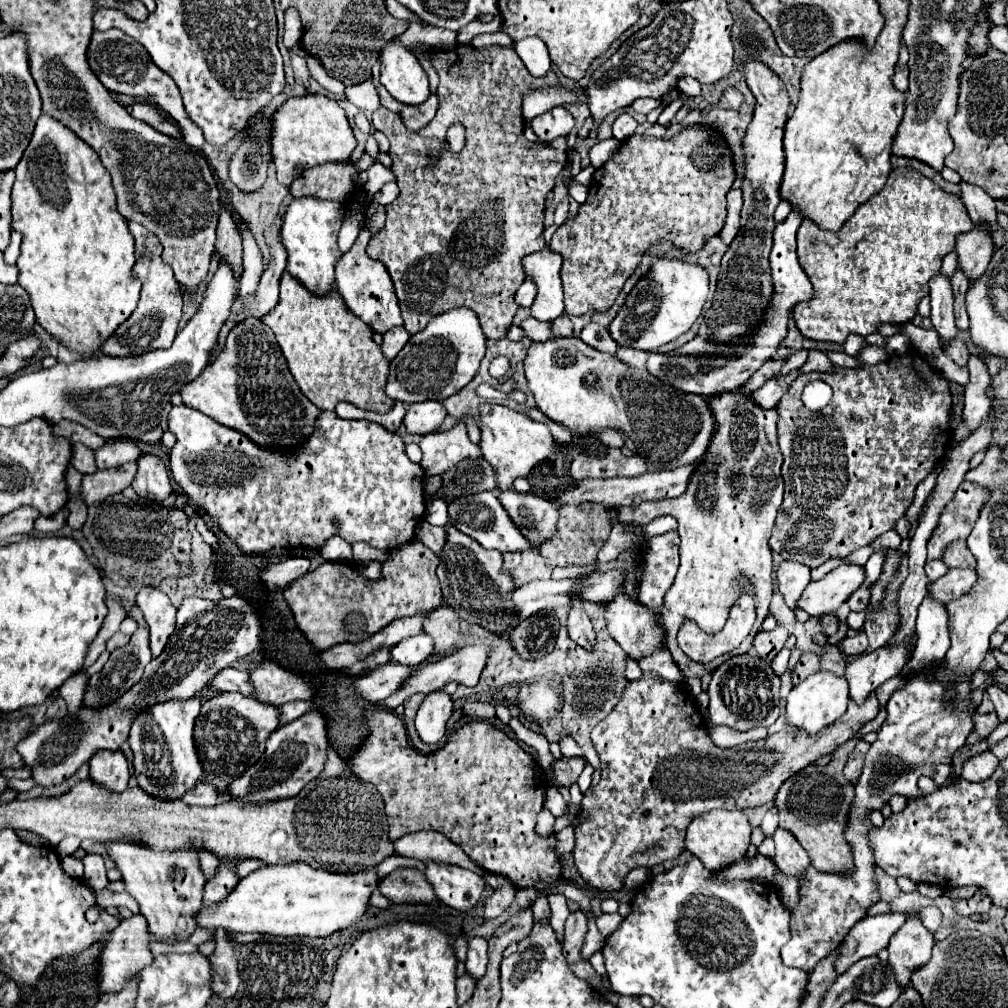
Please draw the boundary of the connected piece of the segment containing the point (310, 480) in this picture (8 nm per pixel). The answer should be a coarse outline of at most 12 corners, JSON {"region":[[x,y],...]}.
{"region":[[188,406],[170,472],[248,556],[394,550],[424,518],[402,436],[324,410],[296,450]]}

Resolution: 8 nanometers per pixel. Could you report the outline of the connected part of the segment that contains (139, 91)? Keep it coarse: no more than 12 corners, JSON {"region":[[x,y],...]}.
{"region":[[94,30],[88,64],[110,90],[154,98],[202,148],[174,80],[122,30]]}

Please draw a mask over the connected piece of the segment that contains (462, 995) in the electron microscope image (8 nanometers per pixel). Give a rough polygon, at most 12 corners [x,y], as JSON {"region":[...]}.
{"region":[[470,974],[458,978],[458,1004],[472,996],[476,980]]}

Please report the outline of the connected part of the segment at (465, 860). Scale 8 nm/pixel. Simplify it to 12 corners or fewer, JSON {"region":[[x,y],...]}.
{"region":[[440,832],[406,834],[392,842],[396,854],[456,864],[486,876]]}

